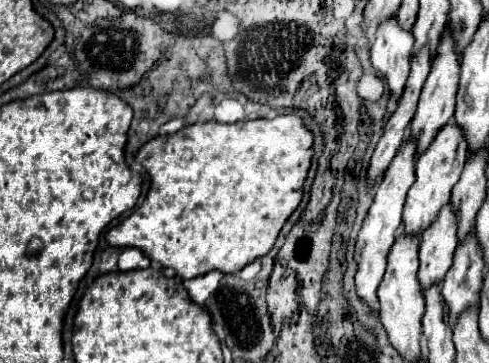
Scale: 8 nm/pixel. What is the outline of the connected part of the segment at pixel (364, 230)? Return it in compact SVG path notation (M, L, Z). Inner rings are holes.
M407 138L405 144L401 146L401 150L397 152L397 156L393 158L393 162L389 164L387 172L383 174L381 184L377 184L375 200L369 208L369 214L363 220L363 226L361 226L357 242L355 242L355 260L357 260L355 288L357 288L357 296L361 298L361 302L365 302L365 306L371 308L373 316L379 314L377 288L383 280L383 274L387 268L387 256L397 238L397 230L401 226L401 212L403 212L405 196L413 182L415 182L415 142L411 138Z

